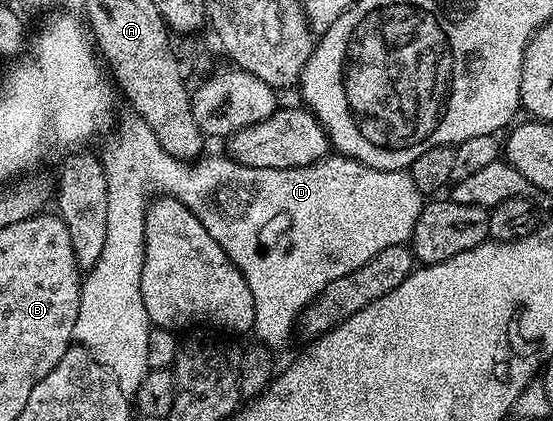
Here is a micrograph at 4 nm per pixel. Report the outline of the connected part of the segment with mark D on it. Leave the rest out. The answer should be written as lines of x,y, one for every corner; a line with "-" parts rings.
129,108
123,110
123,114
118,118
118,131
115,132
114,139
107,144
106,154
101,155
102,164
106,171
106,179
108,180
108,228
104,232
104,248
100,252
100,260
96,260
96,264
85,275
82,284
80,308
78,309
76,328
74,329
74,342
77,345
86,347
93,354
94,359
105,370
110,371
111,376
116,380
116,384
120,384
120,392
124,392
128,396
133,396
136,393
144,380
144,376
150,370
150,365
148,364
148,336
152,327
148,312
144,308
144,300
140,296
140,280
142,279
144,256
146,255
144,252
144,224
146,223
146,207
148,205
146,194
151,193
150,195
179,198
196,215
200,220
200,224
204,224
204,228
208,228
208,236
212,236
212,240
216,240
216,244
220,244
220,248
226,250
226,255
237,266
246,266
246,270
258,270
258,266
250,266
250,258
254,258
254,262
258,262
258,258
266,258
266,254
270,254
270,258
294,258
294,254
302,254
302,258
306,258
306,254
314,254
314,258
318,258
318,254
322,254
322,246
342,246
342,254
350,254
350,266
360,268
360,264
368,264
368,260
372,260
372,256
376,256
376,252
384,252
384,248
389,246
401,246
409,243
410,234
414,230
414,225
424,205
424,195
416,188
412,176
406,170
381,170
341,156
327,156
307,166
284,168
283,170
277,170
276,168
248,168
229,156
223,156
223,158
203,156
193,164
181,162
172,156
168,156
168,152
164,152
164,148
160,148
160,140
156,140
152,128
148,128
148,124
139,119
137,112

